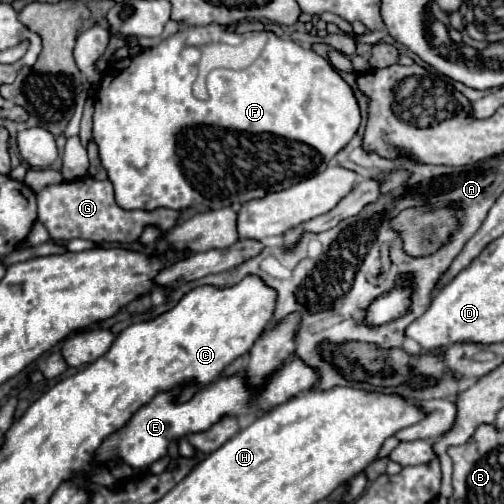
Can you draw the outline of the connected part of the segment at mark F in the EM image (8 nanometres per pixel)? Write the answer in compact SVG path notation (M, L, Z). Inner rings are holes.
M210 23L206 27L194 27L194 25L184 27L178 33L164 39L160 45L144 49L142 53L138 53L134 57L112 61L108 65L108 69L106 69L102 81L100 81L96 101L94 101L94 107L96 107L96 111L94 111L94 141L96 141L96 145L100 145L102 165L108 171L108 177L114 185L116 203L122 209L148 209L150 211L150 209L156 209L156 207L168 207L168 209L196 207L200 211L208 211L208 209L222 209L222 207L238 207L238 205L246 203L246 199L258 199L258 197L266 195L266 191L282 191L286 187L292 187L294 183L300 183L302 179L308 179L310 175L316 175L318 171L324 171L326 163L354 137L354 133L360 125L360 109L358 109L358 103L352 95L352 89L334 71L330 61L320 57L312 49L300 47L298 43L294 43L290 39L282 39L282 37L270 33L270 31L264 31L264 33L266 33L266 45L264 45L260 57L256 59L256 63L252 63L250 67L240 69L240 71L234 71L234 69L214 69L214 71L210 71L210 75L206 77L206 89L210 89L210 97L206 101L200 101L192 95L194 59L198 59L198 51L202 49L202 45L216 43L216 41L238 45L246 37L246 35L230 33L224 25Z

